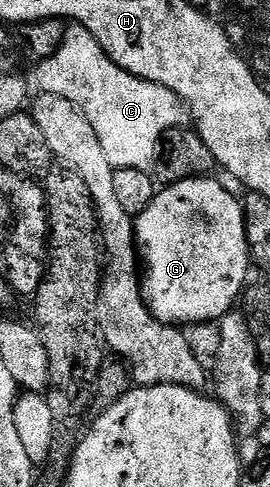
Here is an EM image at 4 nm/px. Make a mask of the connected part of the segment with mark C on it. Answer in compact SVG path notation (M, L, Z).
M70 25L66 29L66 37L60 49L52 57L41 60L42 83L45 94L64 97L80 108L86 115L87 121L92 125L98 140L100 141L106 159L110 166L135 167L141 171L150 171L152 156L156 148L162 142L162 136L166 132L179 126L178 119L184 113L183 104L174 92L159 83L150 83L147 79L141 79L135 75L129 75L120 65L111 61L110 55L100 45L100 41L87 27Z

